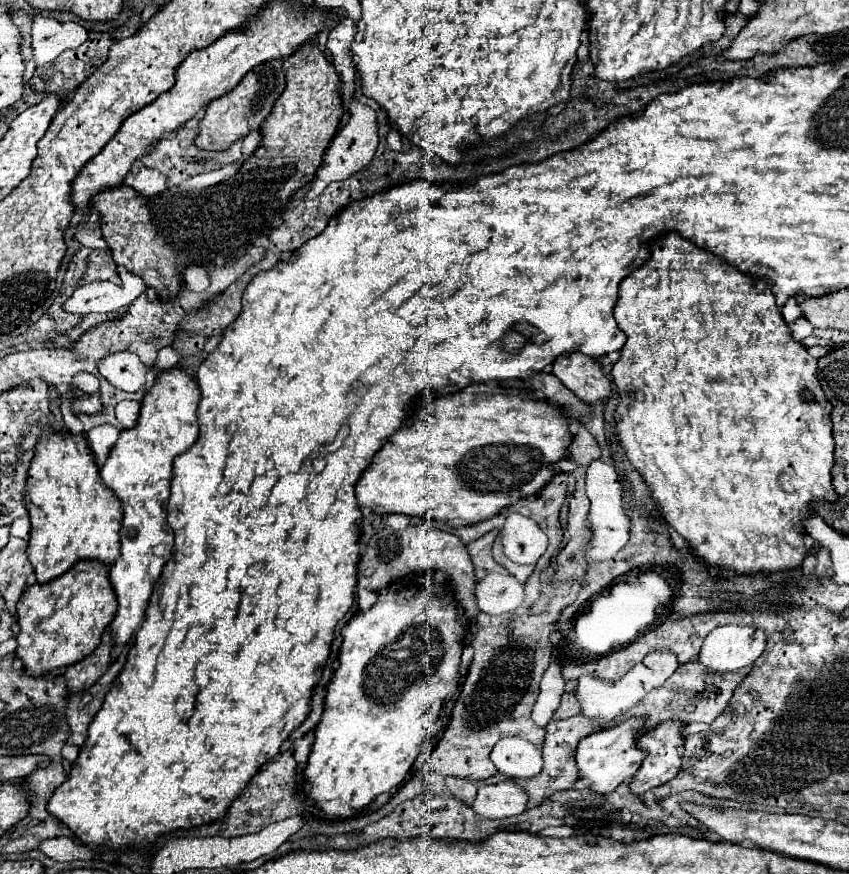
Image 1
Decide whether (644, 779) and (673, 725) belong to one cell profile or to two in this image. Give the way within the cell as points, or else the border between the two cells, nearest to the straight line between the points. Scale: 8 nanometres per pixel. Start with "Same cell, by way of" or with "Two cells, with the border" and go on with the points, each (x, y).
Same cell, by way of (671, 756), (669, 749)

